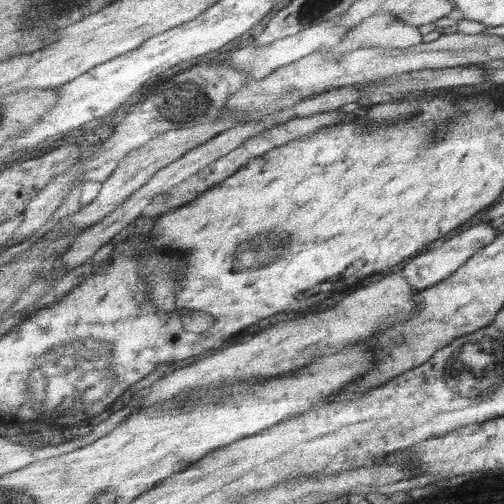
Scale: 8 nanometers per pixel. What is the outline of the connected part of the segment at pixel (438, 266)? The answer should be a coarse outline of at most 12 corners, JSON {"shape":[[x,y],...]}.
{"shape":[[481,223],[411,259],[404,278],[425,290],[454,275],[491,244],[497,227]]}

